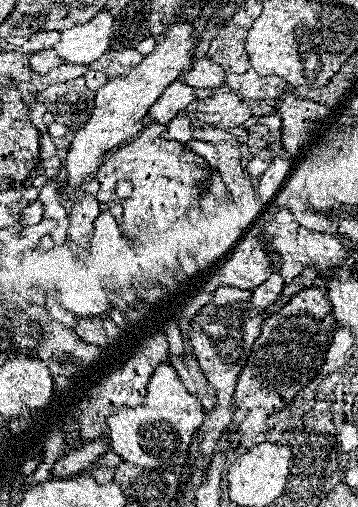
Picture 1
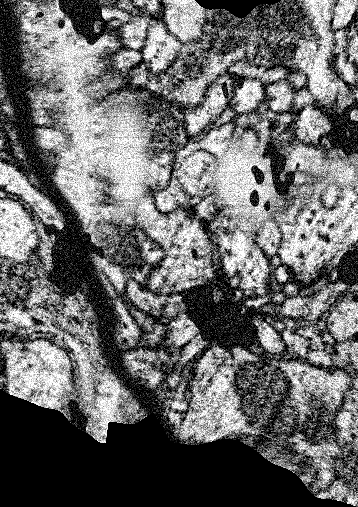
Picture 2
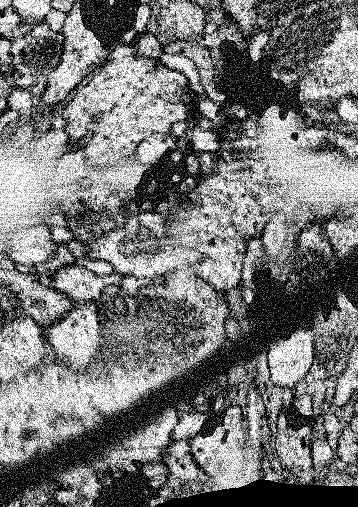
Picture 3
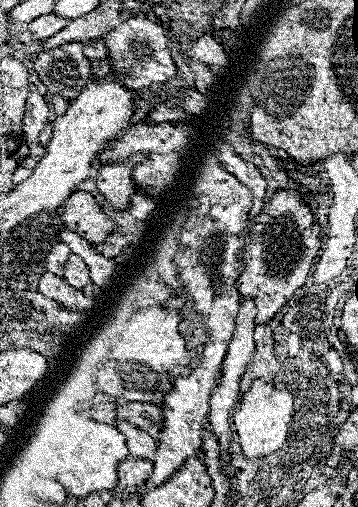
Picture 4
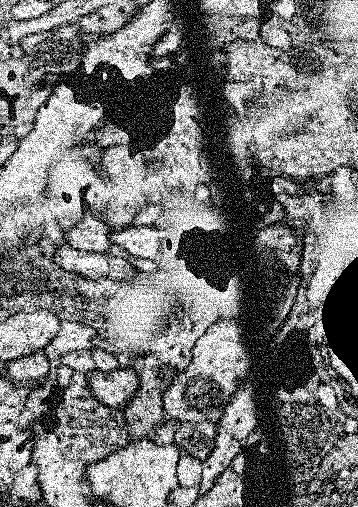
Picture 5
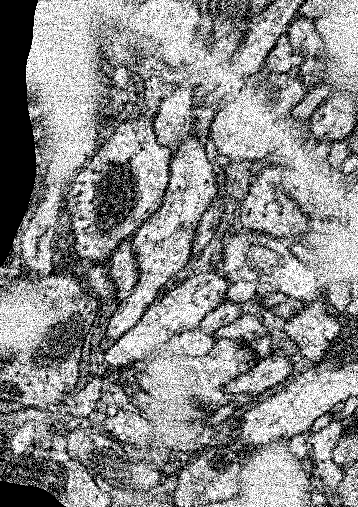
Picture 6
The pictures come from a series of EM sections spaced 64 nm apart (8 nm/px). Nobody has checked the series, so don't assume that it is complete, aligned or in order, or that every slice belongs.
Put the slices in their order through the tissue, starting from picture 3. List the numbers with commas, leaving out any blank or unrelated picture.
3, 1, 2, 5, 4, 6

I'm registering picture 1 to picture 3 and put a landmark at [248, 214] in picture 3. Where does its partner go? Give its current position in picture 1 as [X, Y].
[237, 275]

